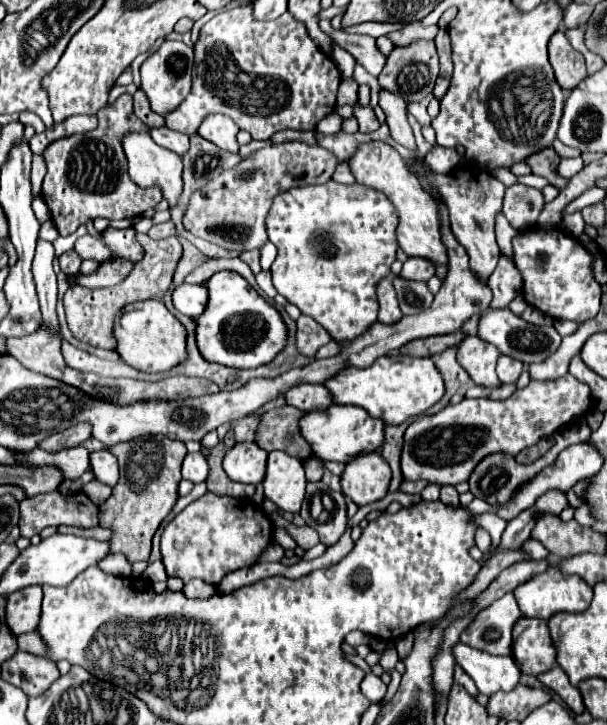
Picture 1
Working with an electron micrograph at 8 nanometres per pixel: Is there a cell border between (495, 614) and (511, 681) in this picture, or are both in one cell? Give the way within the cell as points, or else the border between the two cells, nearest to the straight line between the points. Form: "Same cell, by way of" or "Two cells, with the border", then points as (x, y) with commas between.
Two cells, with the border (460, 641), (460, 643), (467, 644), (467, 646), (470, 646), (471, 648), (476, 648), (478, 651), (483, 651), (489, 653), (490, 655), (512, 655)

